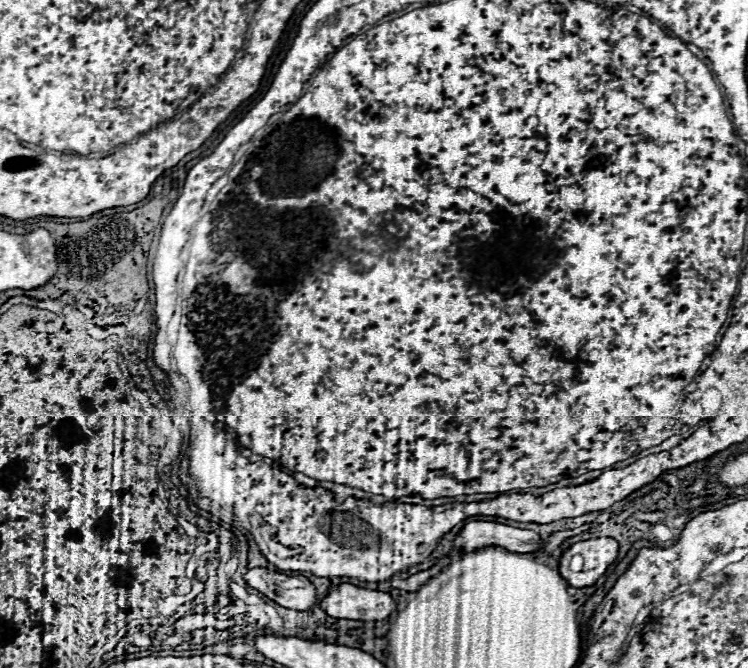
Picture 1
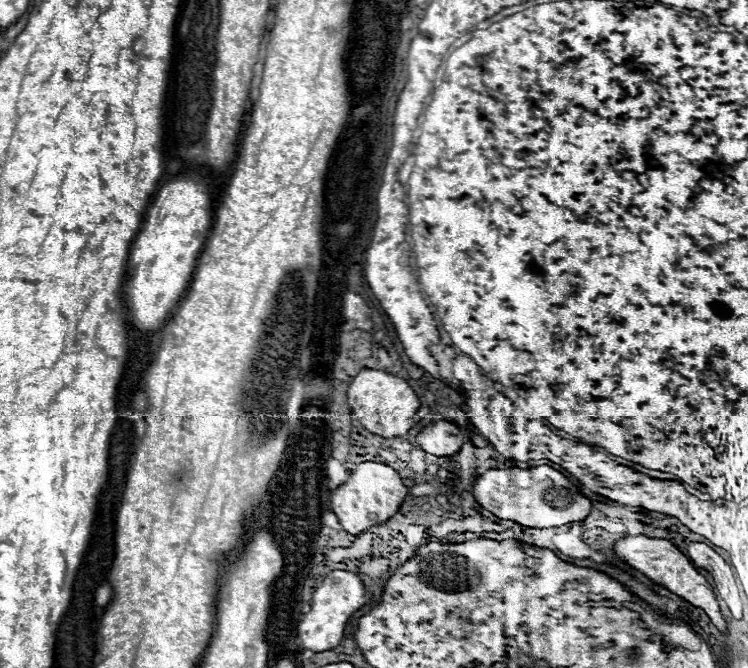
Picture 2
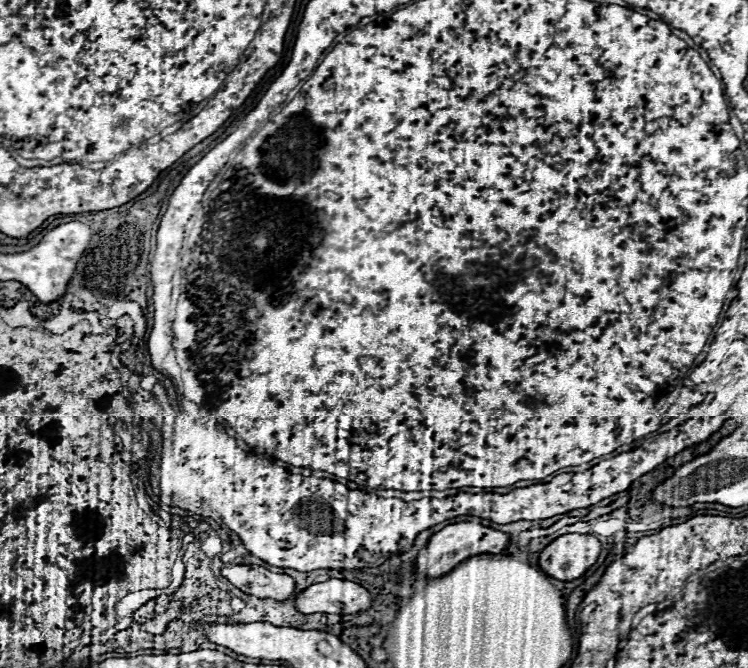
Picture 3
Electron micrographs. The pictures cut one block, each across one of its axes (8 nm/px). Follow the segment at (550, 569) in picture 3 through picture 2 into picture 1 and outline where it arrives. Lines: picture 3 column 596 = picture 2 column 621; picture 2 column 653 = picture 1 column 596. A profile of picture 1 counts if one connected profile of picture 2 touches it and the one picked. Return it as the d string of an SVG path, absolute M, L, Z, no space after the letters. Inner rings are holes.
M614 538L582 540L582 542L572 544L568 550L564 550L558 570L562 572L562 578L572 588L584 588L584 586L592 586L606 572L606 568L616 560L616 556L618 556L618 542ZM574 554L584 556L582 572L570 572L568 570L570 558Z

